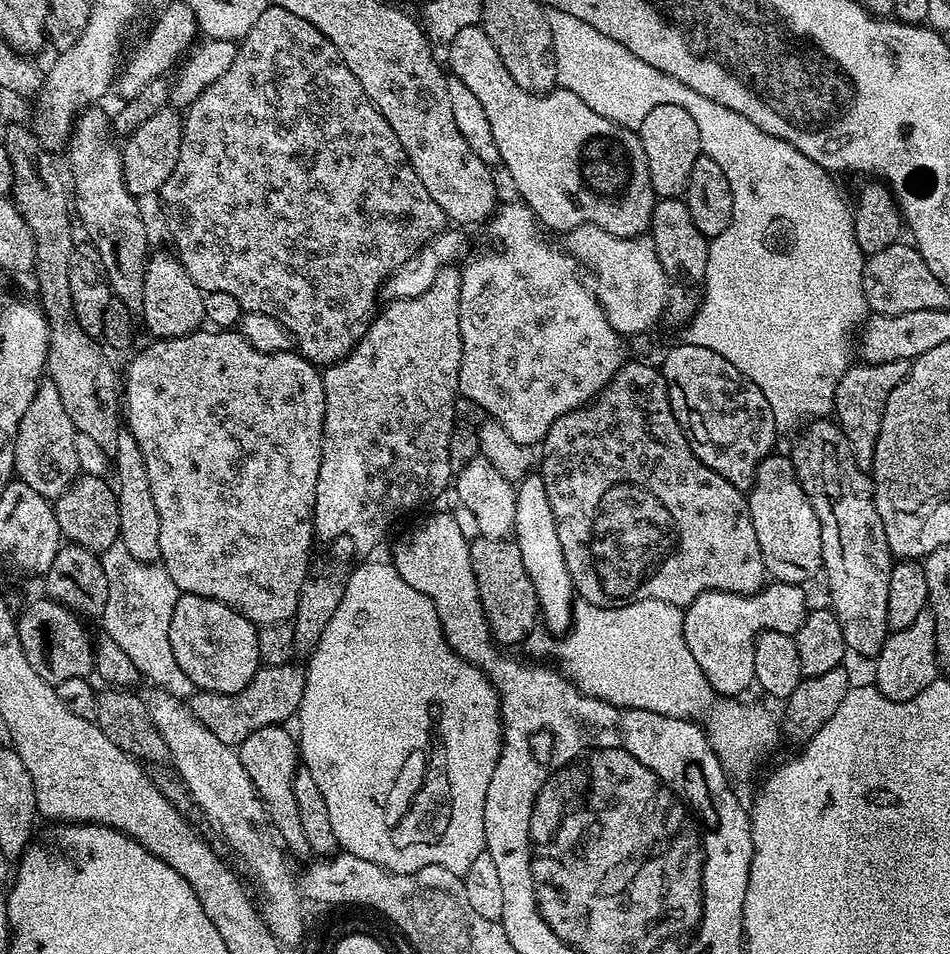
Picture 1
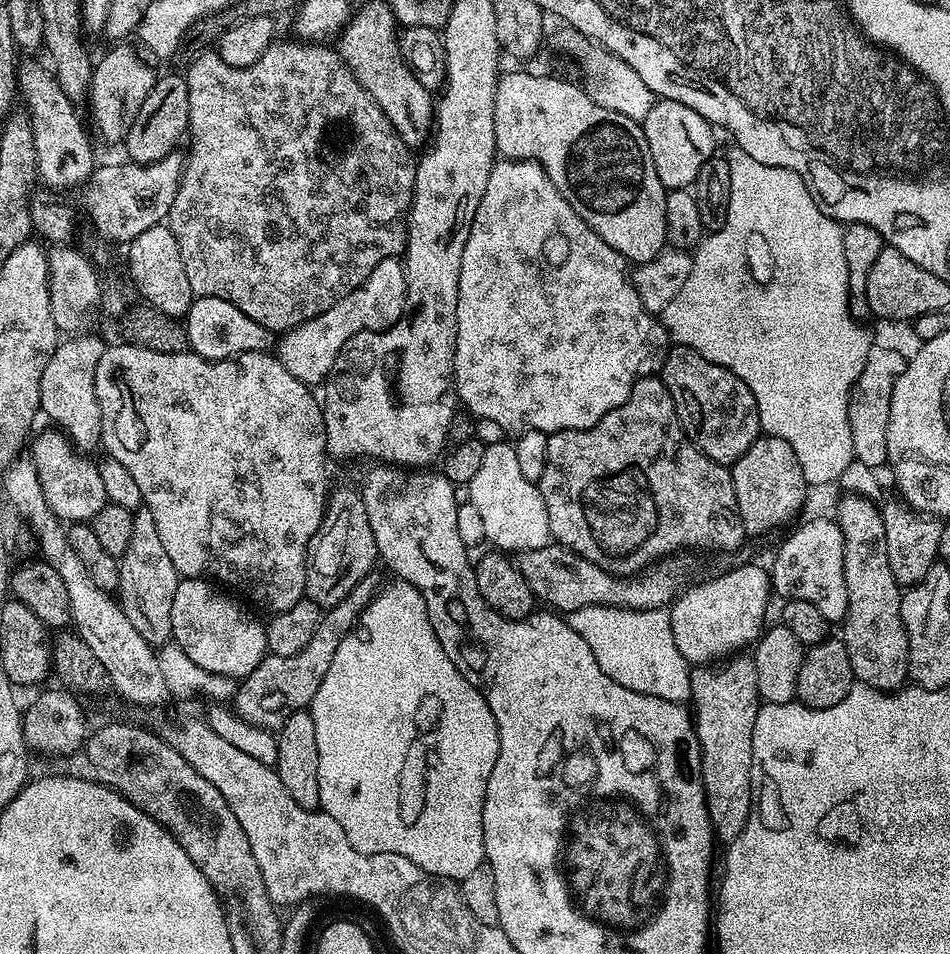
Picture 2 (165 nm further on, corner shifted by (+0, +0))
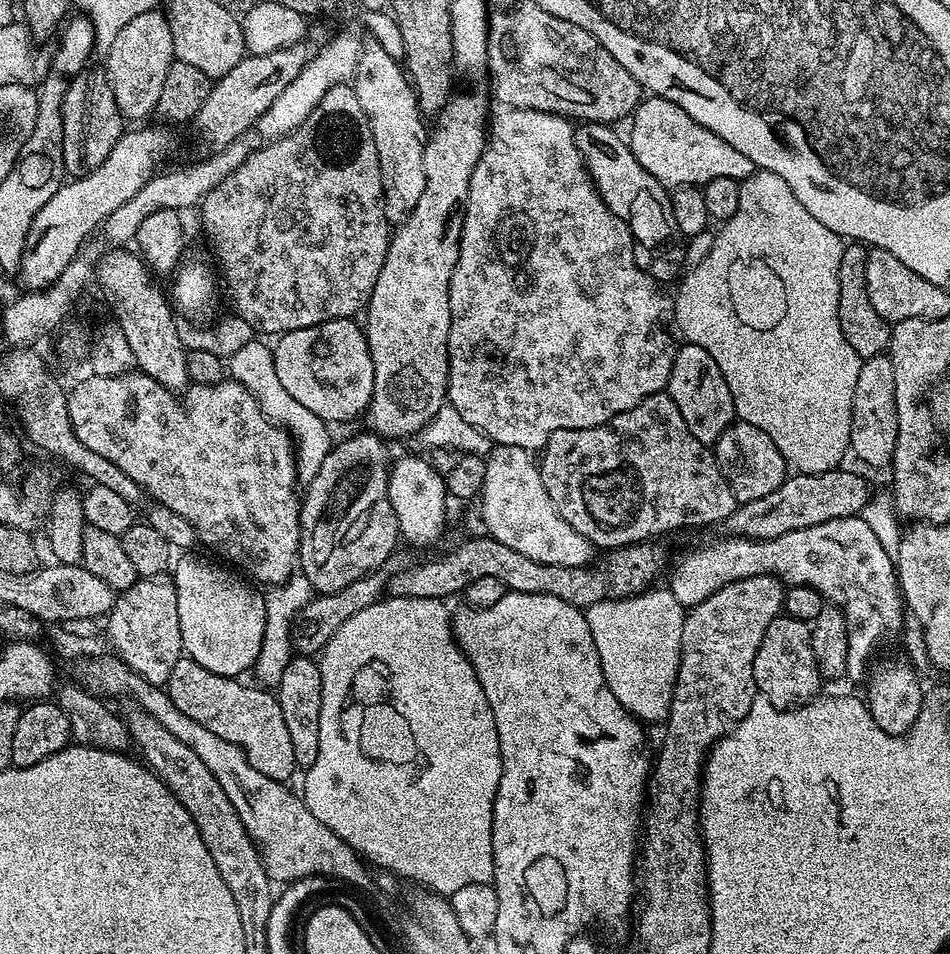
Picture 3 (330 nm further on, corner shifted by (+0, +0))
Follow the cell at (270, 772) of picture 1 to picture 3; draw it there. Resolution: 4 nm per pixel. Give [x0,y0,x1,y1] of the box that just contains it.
[166,658,298,782]

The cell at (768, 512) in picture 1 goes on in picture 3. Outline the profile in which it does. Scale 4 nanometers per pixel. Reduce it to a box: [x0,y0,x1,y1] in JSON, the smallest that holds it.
[714,420,790,504]

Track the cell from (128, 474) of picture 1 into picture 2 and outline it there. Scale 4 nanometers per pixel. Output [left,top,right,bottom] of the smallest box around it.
[118,510,182,646]

